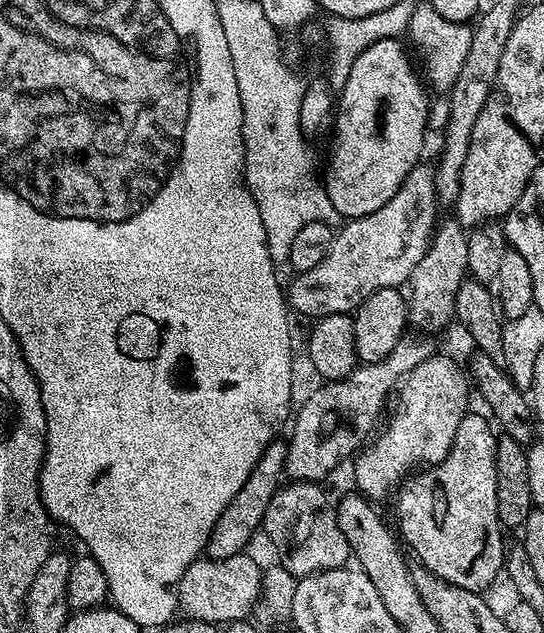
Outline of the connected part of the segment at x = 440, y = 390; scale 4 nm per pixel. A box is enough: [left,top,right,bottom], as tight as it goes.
[355,353,470,501]

